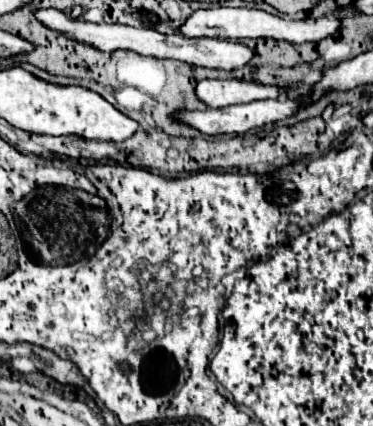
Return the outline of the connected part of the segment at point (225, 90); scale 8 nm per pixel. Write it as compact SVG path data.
M202 80L196 86L196 96L206 102L210 108L230 106L230 104L246 104L264 98L280 98L286 94L288 88L268 86L260 82L246 82L246 80Z

